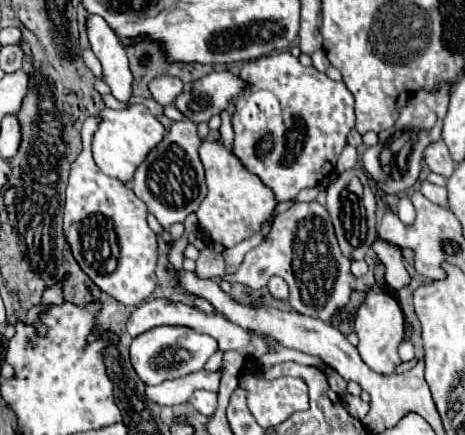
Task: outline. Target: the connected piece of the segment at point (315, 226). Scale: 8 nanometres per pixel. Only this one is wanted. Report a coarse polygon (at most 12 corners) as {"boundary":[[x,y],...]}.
{"boundary":[[295,203],[229,283],[263,289],[331,321],[357,279],[329,213]]}

